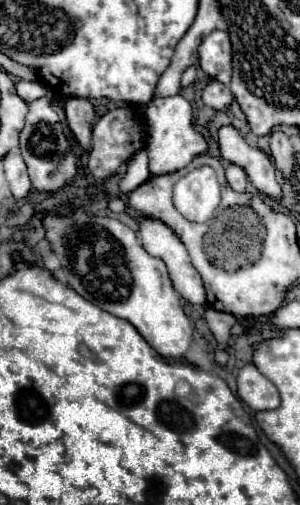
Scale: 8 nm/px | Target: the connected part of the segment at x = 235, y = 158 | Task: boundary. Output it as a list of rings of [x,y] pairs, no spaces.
[[[235,127],[219,129],[219,149],[225,161],[245,169],[253,187],[261,191],[267,199],[273,199],[273,201],[283,199],[281,185],[275,179],[275,165],[261,149],[249,147]]]

